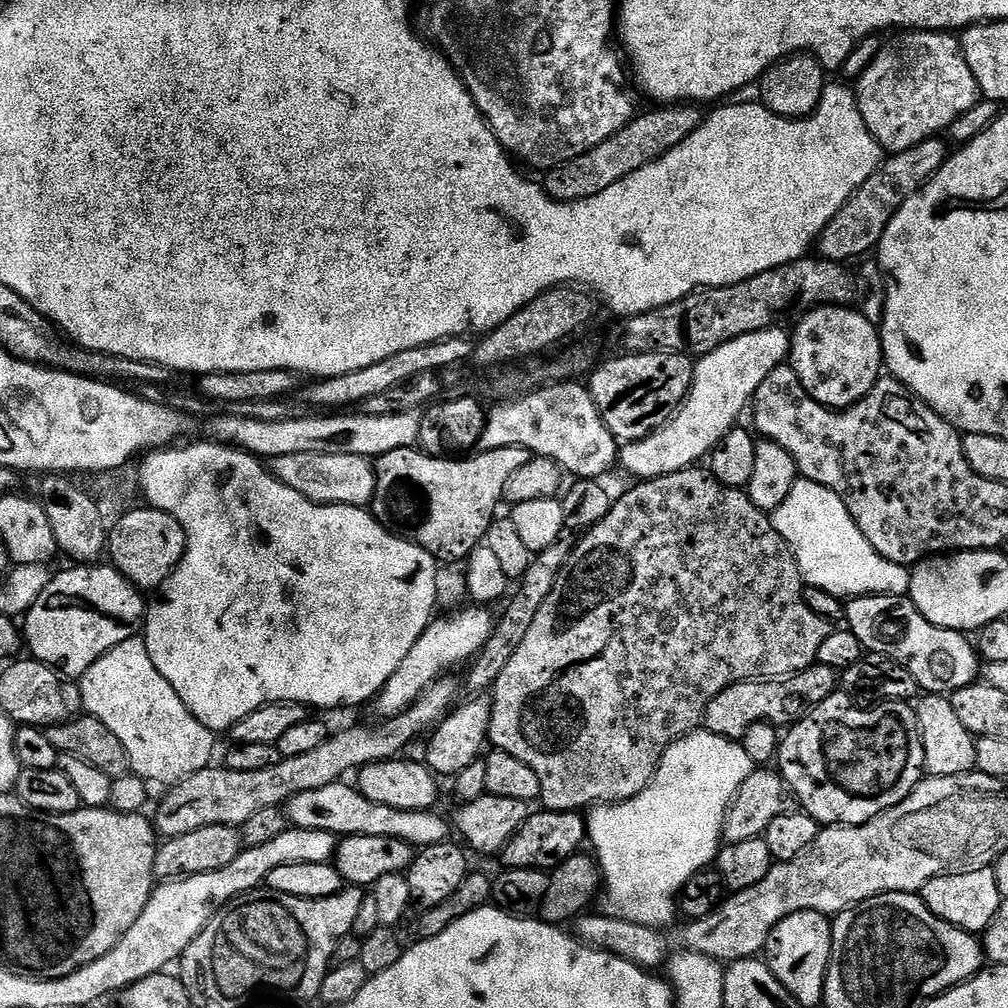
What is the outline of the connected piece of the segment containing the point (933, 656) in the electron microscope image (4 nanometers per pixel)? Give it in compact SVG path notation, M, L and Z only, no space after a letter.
M857 596L845 603L844 620L865 653L887 656L910 670L925 693L951 694L977 683L981 675L982 661L973 641L963 632L934 626L908 596Z

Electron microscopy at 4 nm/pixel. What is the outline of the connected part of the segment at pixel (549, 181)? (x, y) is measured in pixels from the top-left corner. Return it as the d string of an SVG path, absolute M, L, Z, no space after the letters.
M688 102L679 106L660 106L655 110L657 112L641 111L618 134L602 142L602 146L596 146L556 168L547 169L545 176L548 177L542 180L544 191L561 202L594 198L596 194L602 194L602 190L610 190L614 182L622 182L622 178L634 174L634 170L642 170L642 166L677 148L702 123L701 109Z

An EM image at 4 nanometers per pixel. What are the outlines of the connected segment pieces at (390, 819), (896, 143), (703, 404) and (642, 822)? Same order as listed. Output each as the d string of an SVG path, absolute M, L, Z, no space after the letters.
M348 782L322 786L322 790L306 790L306 794L290 798L286 805L286 815L291 827L302 830L326 830L338 838L346 836L398 838L417 849L429 848L432 844L443 844L449 839L449 821L447 824L438 813L436 810L407 812L394 810L390 806L378 806L378 802L370 802L370 798L363 796Z
M908 30L897 36L897 40L887 41L854 84L862 122L888 154L939 137L981 99L978 82L955 35Z
M783 327L758 330L754 334L742 334L742 338L734 338L718 350L699 357L692 369L692 385L685 398L676 409L672 419L658 429L651 432L646 438L625 443L618 452L618 464L625 468L630 475L636 476L637 481L656 480L659 476L669 476L675 472L681 472L683 468L691 468L701 463L700 459L707 457L712 449L720 443L720 439L731 428L737 427L740 415L745 415L746 409L751 405L758 386L766 382L766 378L774 369L781 367L788 359L790 336Z
M697 730L695 732L689 732L686 736L681 736L679 740L675 740L675 742L669 746L652 781L650 781L650 783L634 798L624 800L620 804L595 805L595 807L587 813L586 819L588 821L588 840L590 841L590 848L592 844L593 850L591 849L591 851L594 853L595 859L599 863L603 887L606 890L608 887L608 897L605 898L604 905L602 905L604 915L622 918L626 922L638 922L639 924L645 924L651 928L659 929L668 926L664 924L670 923L672 919L677 919L680 891L686 886L686 882L690 882L690 878L694 878L694 874L705 871L705 869L715 861L717 854L720 853L722 847L722 829L724 827L724 819L728 813L728 808L732 804L732 799L738 794L742 782L746 782L746 778L753 771L754 765L752 759L750 758L750 754L746 754L743 743L735 740L727 740L707 730Z

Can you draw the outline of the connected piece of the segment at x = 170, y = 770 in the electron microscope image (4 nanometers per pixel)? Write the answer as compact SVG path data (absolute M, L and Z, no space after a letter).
M139 635L130 637L126 642L114 646L114 650L102 654L102 658L98 658L98 662L94 662L94 666L90 666L90 670L79 677L78 683L83 711L98 718L102 726L106 726L122 741L122 746L126 746L131 771L143 780L153 785L180 784L213 763L217 733L202 726L202 722L198 722L198 718L194 718L194 714L186 710L186 702L178 698L174 686L170 686L170 682L166 682L166 678L158 674L158 666L154 666L146 642Z

